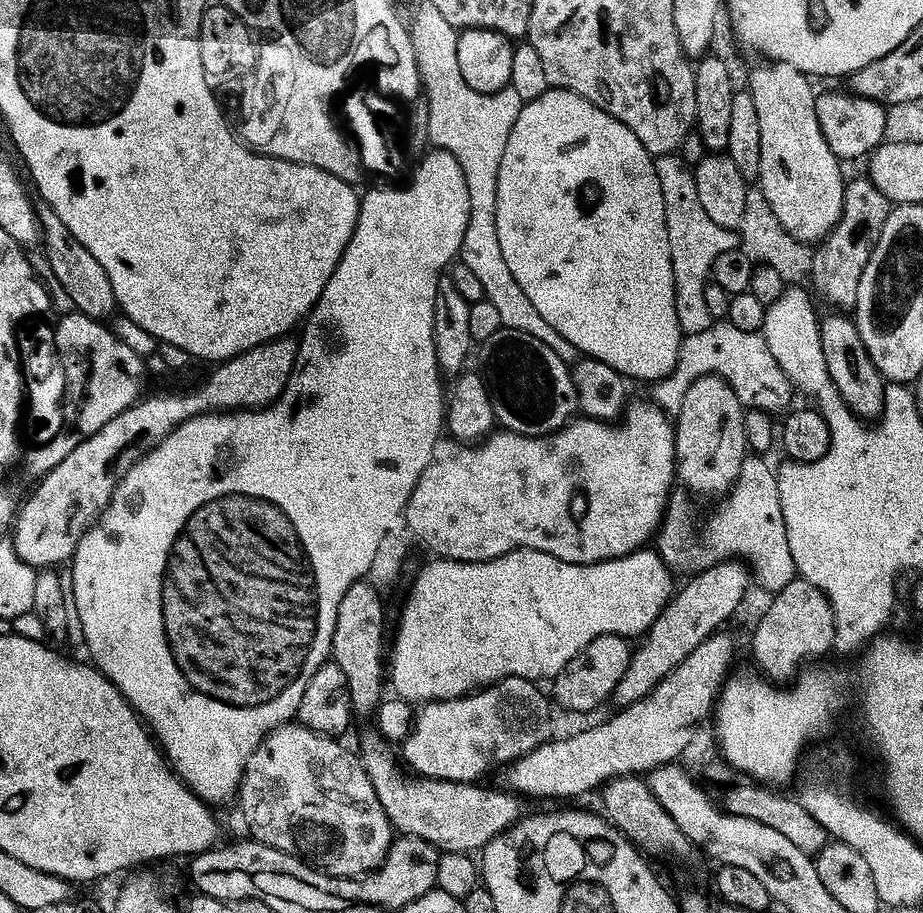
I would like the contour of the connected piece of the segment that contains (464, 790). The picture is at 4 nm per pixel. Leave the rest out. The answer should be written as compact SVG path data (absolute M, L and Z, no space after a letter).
M379 743L369 746L372 756L365 755L362 763L382 810L397 833L422 838L441 853L476 854L521 819L521 801L511 791L494 792L490 788L479 788L481 785L476 782L433 780L415 774L403 776L398 760L396 765L395 758L388 756L389 745Z

